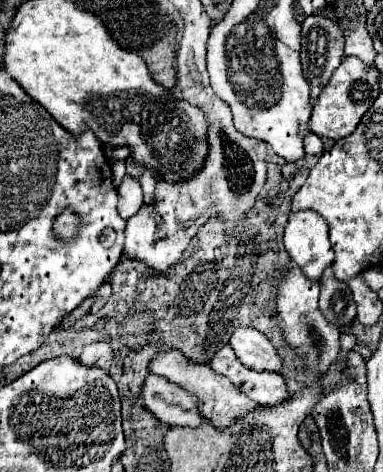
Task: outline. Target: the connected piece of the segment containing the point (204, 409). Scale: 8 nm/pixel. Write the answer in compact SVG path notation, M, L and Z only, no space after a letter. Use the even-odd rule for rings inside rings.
M160 351L154 355L154 359L150 361L150 373L158 373L162 377L166 377L170 383L182 387L184 391L190 391L190 395L194 395L198 399L198 409L200 415L208 421L214 423L214 427L224 429L228 427L234 419L242 417L248 409L258 407L258 403L250 401L244 393L240 393L224 375L214 373L208 365L200 365L190 361L186 355L182 355L182 351Z

